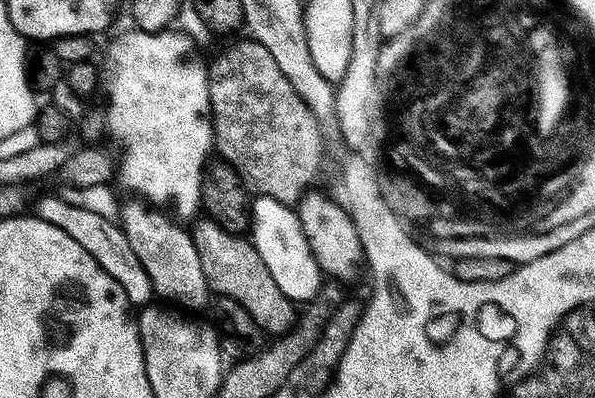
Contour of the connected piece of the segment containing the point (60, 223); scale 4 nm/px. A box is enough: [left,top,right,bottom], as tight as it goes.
[35,193,154,308]

